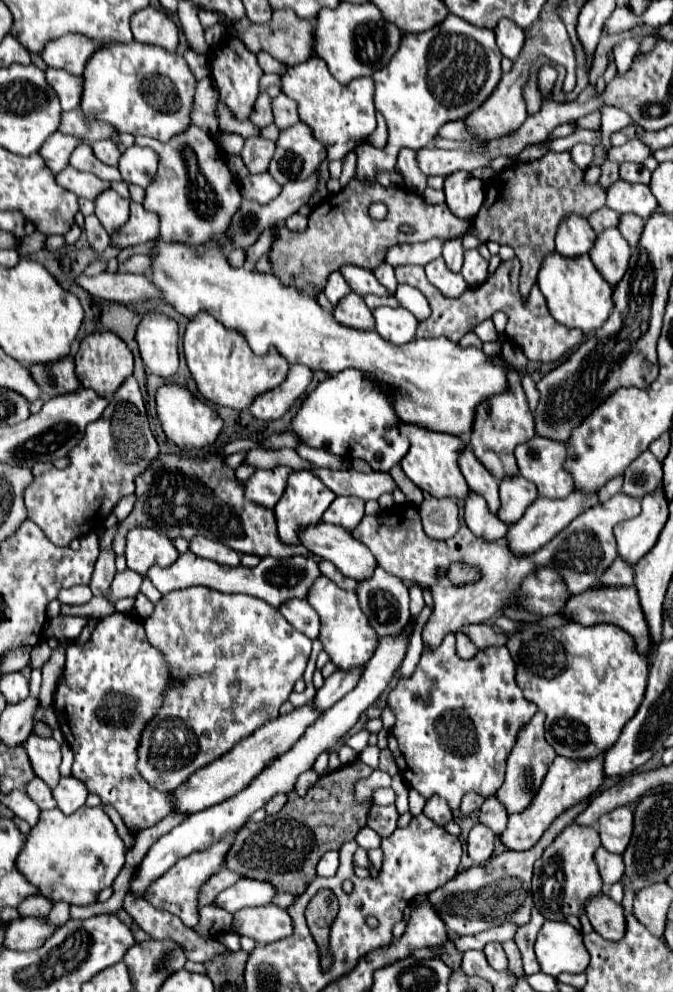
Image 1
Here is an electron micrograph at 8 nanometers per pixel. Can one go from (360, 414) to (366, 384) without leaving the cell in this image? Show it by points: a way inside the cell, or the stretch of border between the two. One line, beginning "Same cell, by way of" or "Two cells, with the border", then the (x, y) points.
Same cell, by way of (362, 395)

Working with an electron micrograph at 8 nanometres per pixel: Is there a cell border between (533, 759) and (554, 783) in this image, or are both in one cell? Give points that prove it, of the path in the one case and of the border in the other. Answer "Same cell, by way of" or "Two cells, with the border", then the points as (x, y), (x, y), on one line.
Two cells, with the border (509, 814), (521, 813), (526, 810), (526, 807), (530, 806), (534, 795), (538, 792), (546, 773), (548, 773), (550, 765), (557, 756)

